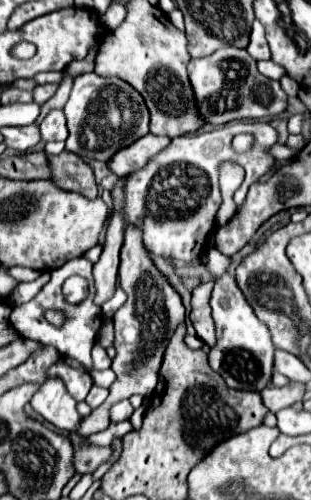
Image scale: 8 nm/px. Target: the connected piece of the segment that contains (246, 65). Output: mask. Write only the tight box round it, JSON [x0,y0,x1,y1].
[187,46,287,124]

